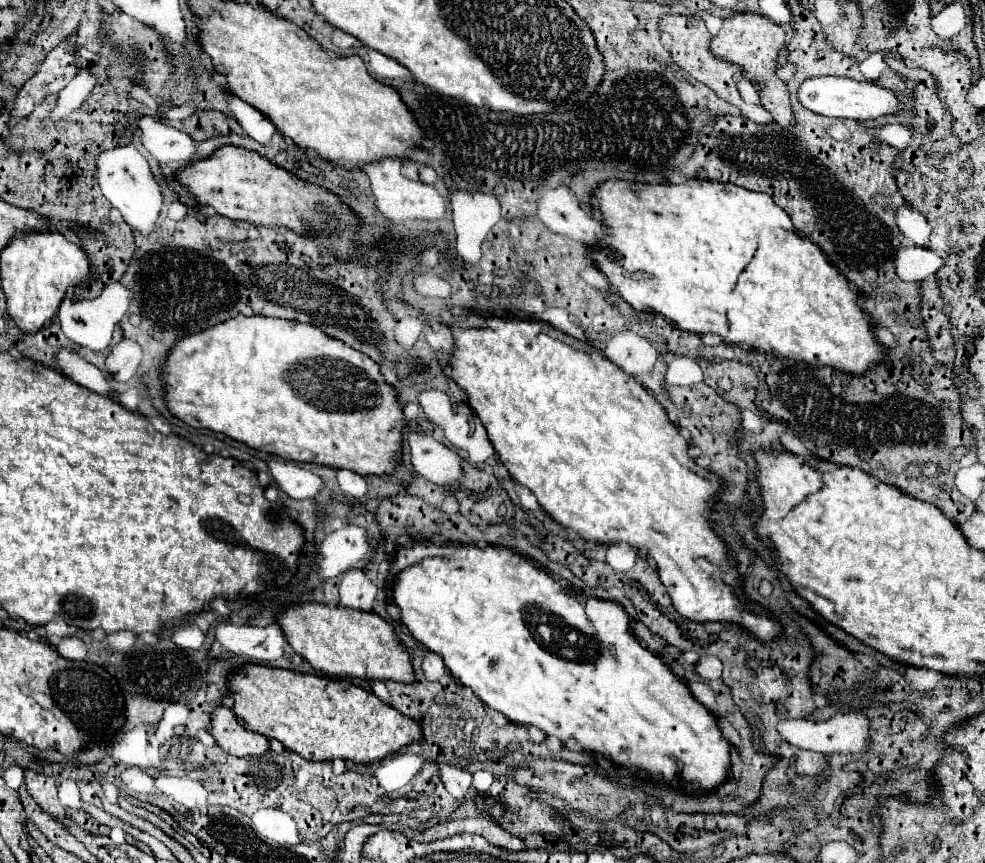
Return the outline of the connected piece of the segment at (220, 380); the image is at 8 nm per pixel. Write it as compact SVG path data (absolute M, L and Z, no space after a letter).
M234 316L228 318L226 322L220 322L212 328L200 330L196 334L188 334L180 338L172 348L168 350L168 356L162 366L162 382L164 382L164 400L172 416L180 418L192 428L208 428L214 432L222 432L224 436L244 442L246 446L254 450L262 450L292 462L314 462L314 464L324 464L332 468L346 468L350 472L358 472L360 476L368 474L390 474L394 466L398 464L398 458L402 454L402 428L404 424L404 414L402 406L398 404L396 390L388 386L378 370L378 364L364 356L362 352L346 346L344 342L326 336L320 328L310 326L310 324L300 324L300 322L290 322L290 320L280 320L280 318L268 318L268 316Z

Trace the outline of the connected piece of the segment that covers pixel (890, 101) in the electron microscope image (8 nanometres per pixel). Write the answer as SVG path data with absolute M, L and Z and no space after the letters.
M818 76L818 78L804 80L798 88L798 102L810 112L816 112L828 118L868 120L868 118L878 118L900 110L900 102L896 94L892 94L890 90L876 86L874 82L856 82L852 78L836 78L836 76Z

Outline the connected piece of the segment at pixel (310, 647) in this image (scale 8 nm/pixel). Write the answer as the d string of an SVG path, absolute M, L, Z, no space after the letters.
M304 602L284 608L276 622L280 624L288 644L310 662L310 666L324 676L350 676L368 680L412 682L414 670L408 652L394 634L394 628L374 612L362 612L344 606L326 606L318 602Z

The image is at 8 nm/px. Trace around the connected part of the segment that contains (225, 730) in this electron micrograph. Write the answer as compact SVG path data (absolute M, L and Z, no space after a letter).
M216 706L210 712L210 730L216 744L232 756L262 756L270 750L268 740L248 730L244 724L236 722L236 716L230 708Z

